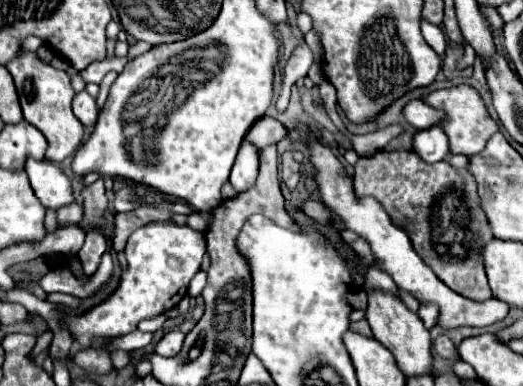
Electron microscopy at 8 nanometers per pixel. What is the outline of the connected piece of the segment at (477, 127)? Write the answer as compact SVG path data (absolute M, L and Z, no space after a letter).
M457 86L451 90L437 90L431 92L429 96L423 98L429 106L445 110L447 112L447 122L441 126L445 130L445 134L449 136L449 144L451 144L451 154L463 154L463 156L473 156L477 152L481 152L487 144L487 140L499 130L499 126L493 122L493 118L487 114L483 100L479 96L479 92L471 86Z

